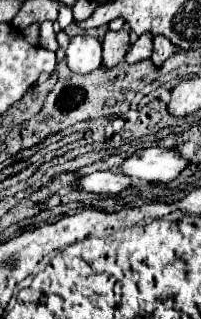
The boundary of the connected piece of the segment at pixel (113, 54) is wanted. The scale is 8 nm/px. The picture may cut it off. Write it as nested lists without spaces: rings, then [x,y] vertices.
[[[125,29],[117,33],[107,31],[103,39],[103,67],[107,69],[115,67],[119,61],[123,61],[127,49],[129,49],[129,33]]]

